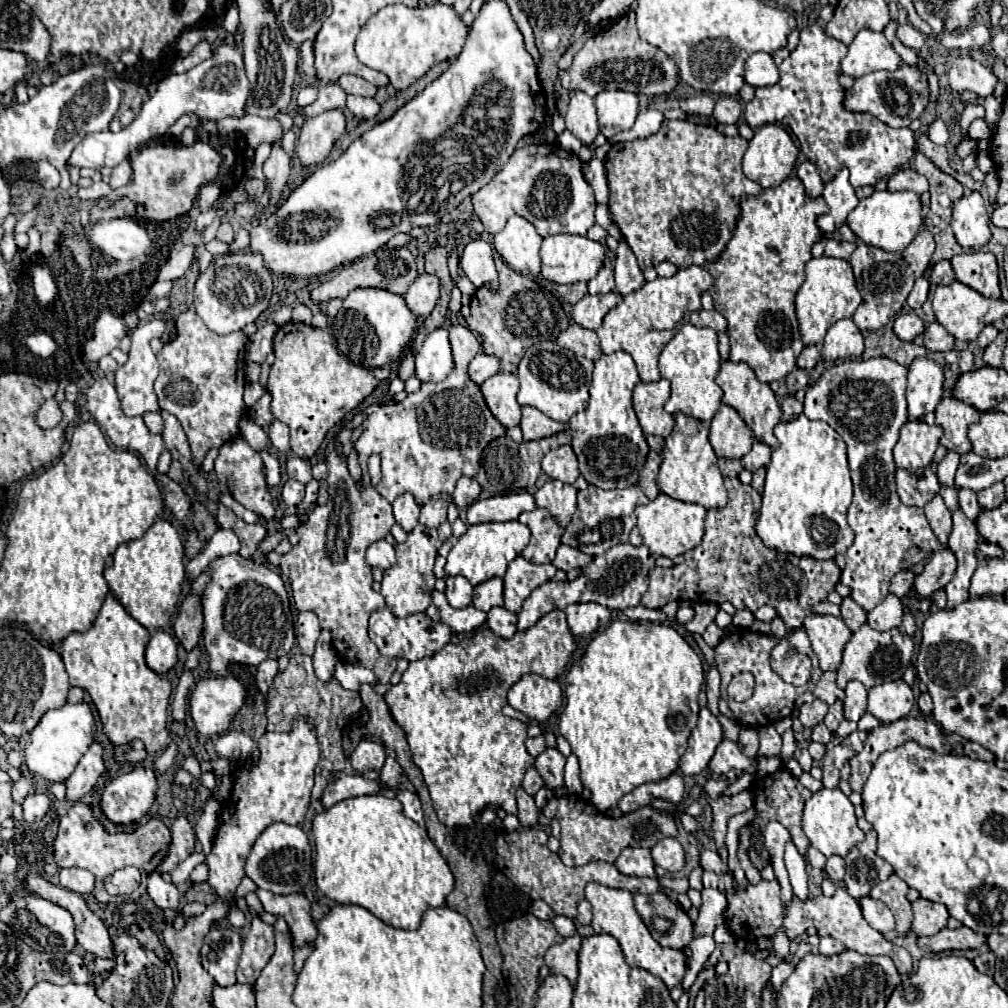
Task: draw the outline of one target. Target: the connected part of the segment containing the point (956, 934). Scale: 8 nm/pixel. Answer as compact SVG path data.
M961 926L957 930L943 928L935 936L919 938L919 948L925 952L945 952L945 950L967 950L967 948L981 948L987 942L983 934L975 934L967 926Z

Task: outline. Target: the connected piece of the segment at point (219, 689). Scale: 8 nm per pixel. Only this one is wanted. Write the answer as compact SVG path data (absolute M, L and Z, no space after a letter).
M203 678L189 696L189 710L197 730L205 736L225 732L245 702L245 688L233 678Z

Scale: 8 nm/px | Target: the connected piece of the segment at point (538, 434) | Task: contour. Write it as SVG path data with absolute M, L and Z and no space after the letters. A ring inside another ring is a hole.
M523 406L523 420L521 420L521 430L525 440L541 440L553 434L559 434L565 430L565 424L551 420L543 412L531 406Z

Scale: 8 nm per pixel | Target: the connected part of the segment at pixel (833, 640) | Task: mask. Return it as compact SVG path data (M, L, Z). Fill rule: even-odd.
M809 616L805 618L805 632L811 640L811 648L819 658L821 670L837 670L851 630L841 618L835 616Z

